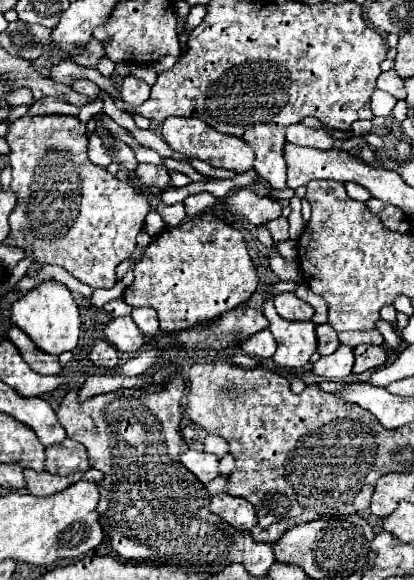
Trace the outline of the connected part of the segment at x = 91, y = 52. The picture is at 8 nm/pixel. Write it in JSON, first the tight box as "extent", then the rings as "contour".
{"extent":[75,39,105,67],"contour":[[[91,39],[91,41],[87,43],[87,47],[83,49],[83,53],[79,53],[79,61],[75,61],[75,63],[85,65],[85,67],[97,67],[97,61],[99,61],[103,55],[105,55],[105,51],[103,51],[103,47],[99,45],[99,41]]]}

